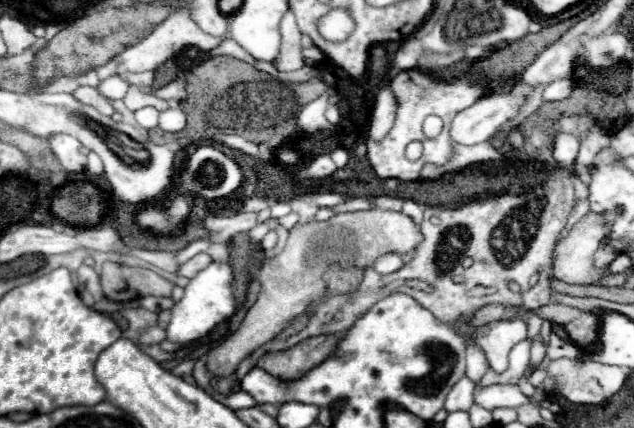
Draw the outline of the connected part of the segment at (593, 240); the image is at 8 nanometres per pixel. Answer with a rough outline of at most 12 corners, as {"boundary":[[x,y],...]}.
{"boundary":[[588,212],[556,242],[554,278],[596,284],[592,266],[614,214]]}

